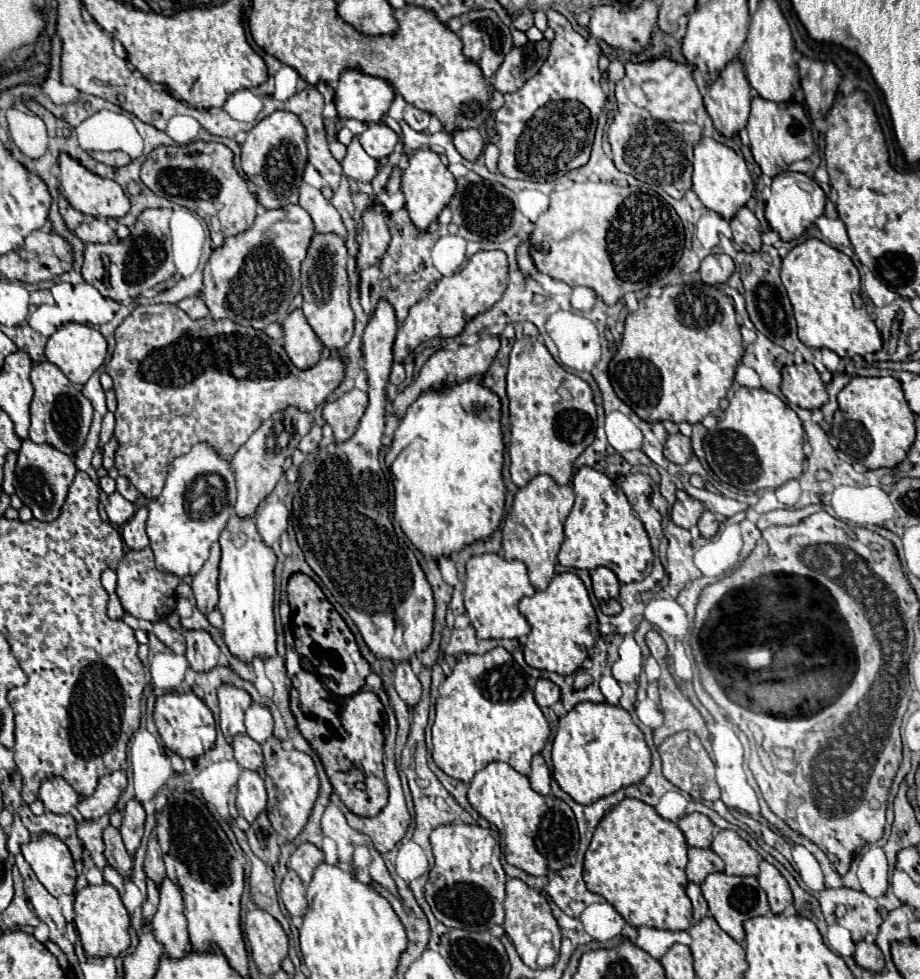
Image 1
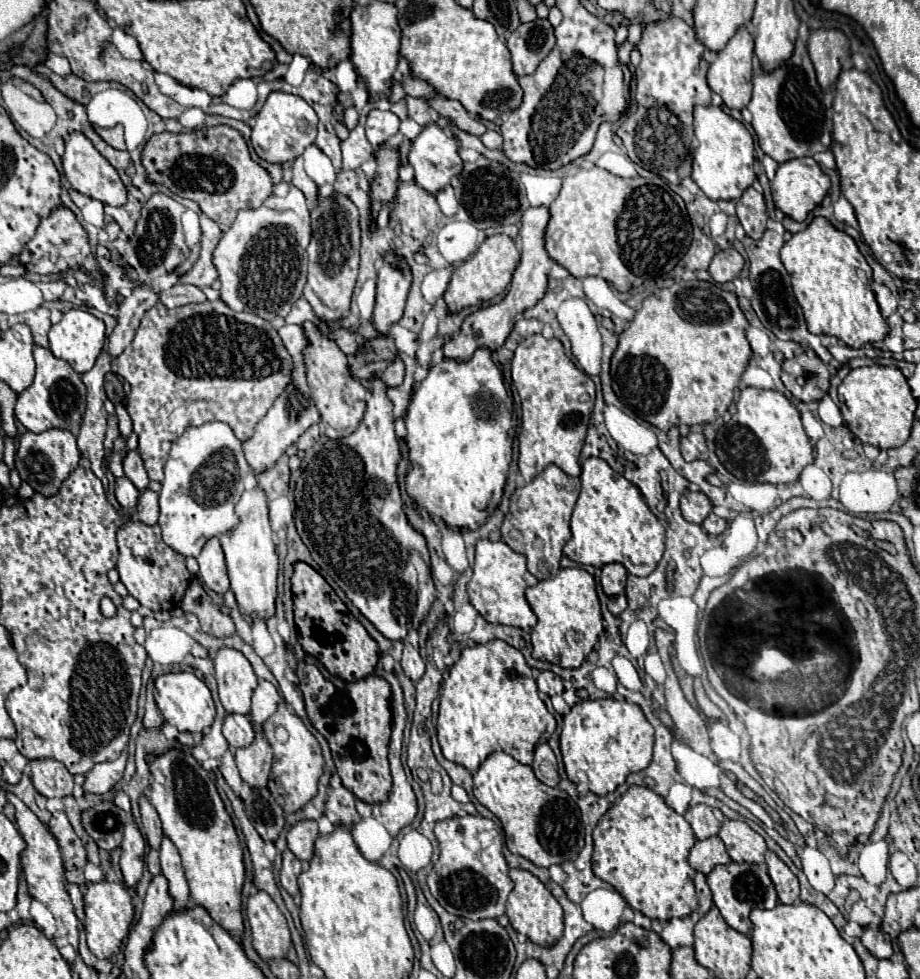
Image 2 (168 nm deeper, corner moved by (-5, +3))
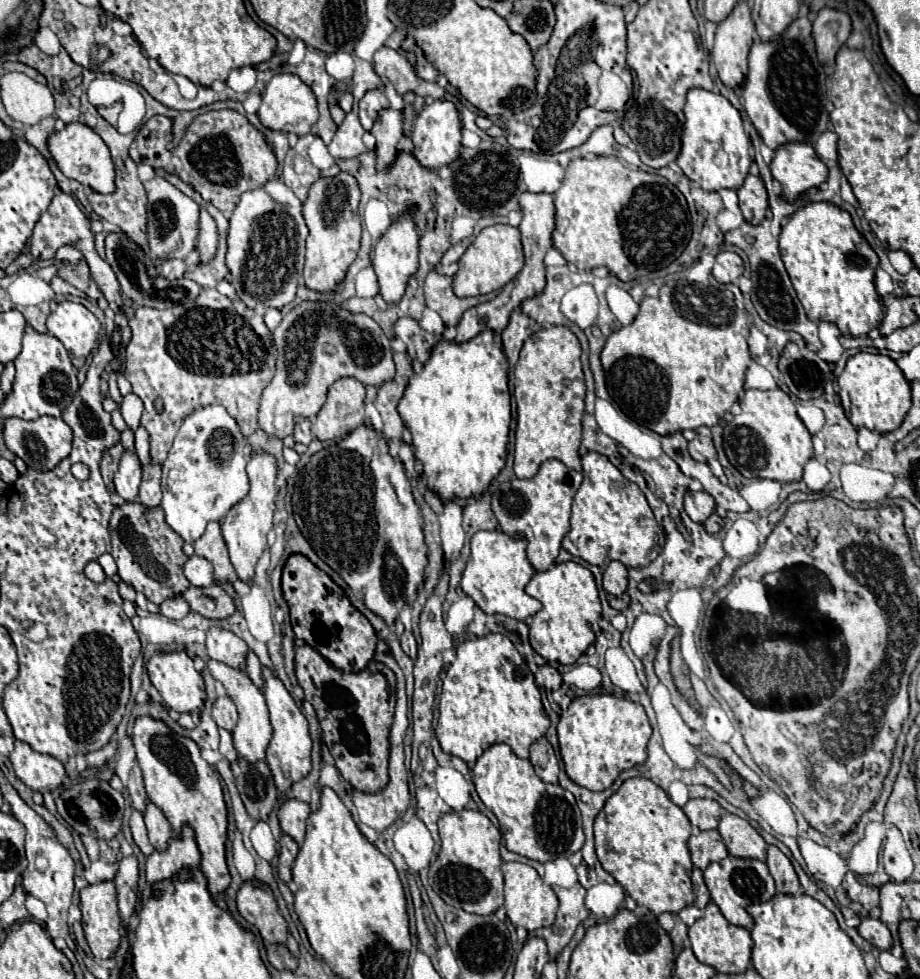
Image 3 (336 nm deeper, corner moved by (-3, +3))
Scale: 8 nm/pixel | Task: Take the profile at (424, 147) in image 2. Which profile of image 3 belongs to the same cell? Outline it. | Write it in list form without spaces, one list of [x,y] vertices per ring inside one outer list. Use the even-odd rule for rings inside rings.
[[[446,100],[432,102],[418,114],[414,122],[414,130],[412,130],[414,152],[412,154],[428,170],[440,170],[442,166],[450,166],[460,156],[460,140],[462,140],[460,128],[462,124],[458,118],[458,110],[454,108],[452,102],[446,102]]]

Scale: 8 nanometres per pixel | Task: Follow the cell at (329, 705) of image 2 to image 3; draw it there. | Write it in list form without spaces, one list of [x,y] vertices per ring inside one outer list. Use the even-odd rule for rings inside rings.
[[[308,644],[298,646],[294,664],[296,664],[298,684],[304,690],[304,700],[308,700],[312,704],[312,708],[316,710],[316,716],[318,716],[318,722],[320,722],[320,728],[324,734],[324,742],[326,742],[332,758],[336,760],[336,768],[340,770],[342,778],[346,782],[350,782],[354,786],[354,790],[360,790],[366,794],[380,792],[388,784],[388,748],[390,748],[388,732],[390,732],[390,724],[394,718],[394,702],[396,702],[394,672],[390,668],[386,668],[384,664],[372,660],[362,672],[344,674],[344,672],[336,670],[332,664],[328,664],[328,660],[324,660]]]

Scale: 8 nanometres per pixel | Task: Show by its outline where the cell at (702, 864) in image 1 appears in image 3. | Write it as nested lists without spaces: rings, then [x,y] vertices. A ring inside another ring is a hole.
[[[706,830],[706,832],[692,834],[688,840],[688,850],[690,850],[694,866],[700,870],[706,870],[710,862],[718,862],[728,856],[728,850],[718,830]]]

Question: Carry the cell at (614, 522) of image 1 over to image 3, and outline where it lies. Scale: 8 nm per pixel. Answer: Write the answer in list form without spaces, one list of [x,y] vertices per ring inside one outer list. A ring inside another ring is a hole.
[[[588,452],[582,458],[582,474],[584,474],[582,486],[578,488],[574,502],[572,502],[572,516],[570,516],[572,530],[564,536],[562,548],[566,552],[570,552],[572,556],[578,556],[598,568],[606,568],[612,560],[622,562],[626,568],[648,566],[660,554],[660,550],[664,546],[664,530],[658,526],[642,490],[634,482],[626,480],[620,474],[620,470],[606,456],[596,454],[596,452]]]

